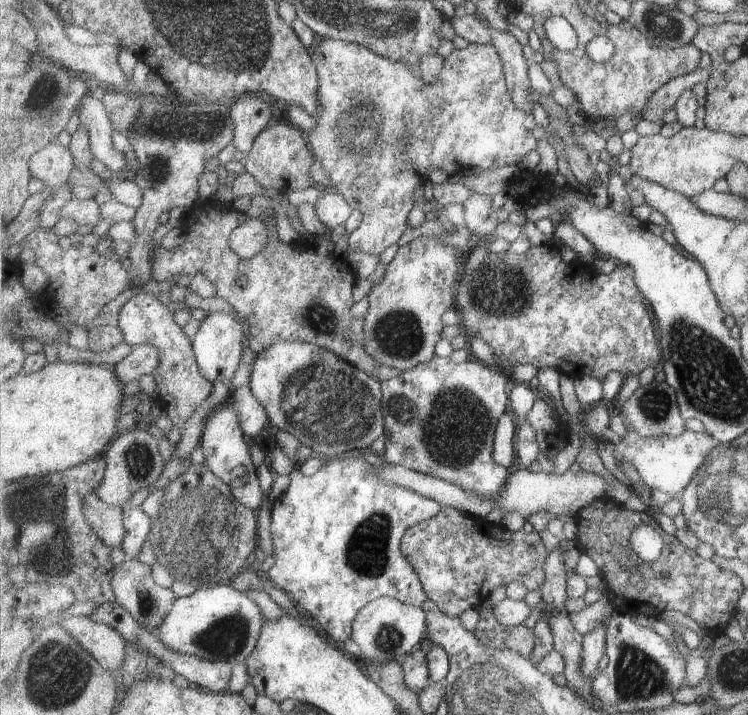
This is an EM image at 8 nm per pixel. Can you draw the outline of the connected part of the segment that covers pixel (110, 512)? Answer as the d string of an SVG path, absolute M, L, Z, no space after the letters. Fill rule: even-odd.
M95 492L84 500L84 513L96 535L108 547L121 548L126 535L124 507L109 506Z

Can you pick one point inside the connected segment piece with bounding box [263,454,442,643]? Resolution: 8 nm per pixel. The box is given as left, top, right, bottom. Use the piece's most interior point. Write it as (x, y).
(338, 533)

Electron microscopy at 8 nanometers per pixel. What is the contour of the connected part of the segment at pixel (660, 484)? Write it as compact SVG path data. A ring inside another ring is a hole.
M630 429L626 438L615 445L613 454L617 465L620 461L632 464L647 486L679 497L707 462L709 453L716 445L714 436L706 433L686 430L681 436L644 437Z

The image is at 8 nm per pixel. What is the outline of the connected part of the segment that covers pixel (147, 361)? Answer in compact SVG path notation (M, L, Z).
M135 345L132 353L115 365L118 377L124 382L139 380L141 376L154 375L162 357L153 345Z

